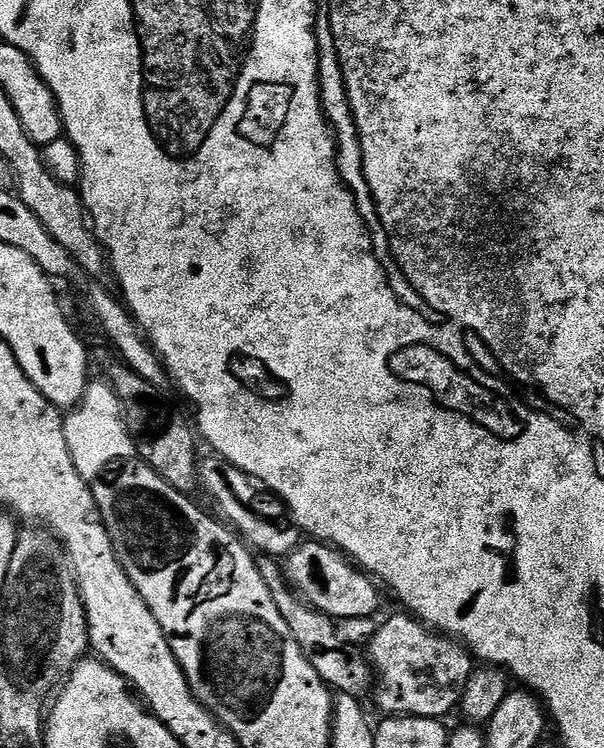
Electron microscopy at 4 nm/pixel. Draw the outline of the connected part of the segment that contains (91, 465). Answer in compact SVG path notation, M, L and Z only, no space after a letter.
M103 378L93 379L79 404L64 416L64 433L78 474L89 482L111 464L119 464L136 456L136 444L124 421L124 408L112 385Z

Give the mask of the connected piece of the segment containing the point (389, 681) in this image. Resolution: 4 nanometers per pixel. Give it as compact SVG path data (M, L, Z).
M399 615L392 616L389 620L381 619L376 625L375 634L366 645L366 657L378 677L378 684L380 680L380 689L376 692L377 706L384 714L434 718L435 720L447 717L447 712L455 713L474 667L472 653L459 640L433 632L427 624L421 624L415 616Z

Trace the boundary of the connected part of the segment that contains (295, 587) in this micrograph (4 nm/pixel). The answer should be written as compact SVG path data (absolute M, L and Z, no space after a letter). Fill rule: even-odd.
M313 539L297 544L293 552L283 557L282 575L300 603L308 605L323 616L331 616L333 621L375 617L380 608L380 596L376 593L377 581L367 572L361 572L343 552L330 544L321 544Z

